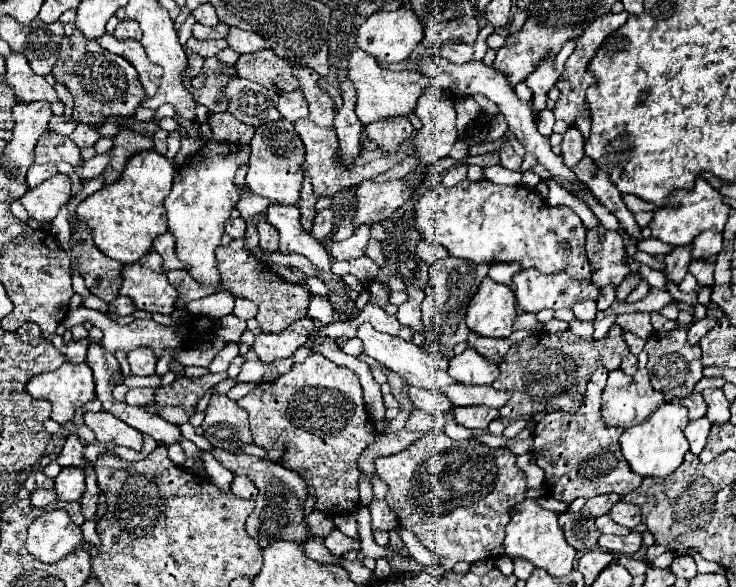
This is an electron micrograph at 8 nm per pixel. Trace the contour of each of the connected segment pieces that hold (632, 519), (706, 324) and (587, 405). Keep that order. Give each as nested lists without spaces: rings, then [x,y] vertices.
[[[623,501],[609,509],[609,517],[615,523],[619,523],[623,527],[629,527],[629,529],[633,529],[635,525],[641,523],[641,511],[635,505],[629,505],[629,503],[623,503]]]
[[[705,317],[705,319],[699,319],[695,321],[691,327],[689,327],[689,345],[697,345],[699,339],[717,323],[715,317]]]
[[[599,367],[593,371],[587,391],[583,395],[581,407],[577,413],[549,413],[535,425],[535,445],[533,455],[537,465],[545,471],[545,487],[549,495],[557,501],[571,503],[577,497],[597,497],[607,493],[625,495],[637,489],[643,481],[641,475],[629,469],[621,449],[619,449],[619,435],[623,433],[621,427],[607,427],[601,421],[599,407],[601,407],[601,391],[605,389],[607,371]]]

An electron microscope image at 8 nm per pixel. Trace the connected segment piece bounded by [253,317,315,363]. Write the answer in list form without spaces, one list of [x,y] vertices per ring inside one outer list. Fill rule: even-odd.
[[[303,317],[281,333],[263,333],[263,337],[255,337],[253,349],[261,361],[273,363],[275,359],[291,357],[313,333],[315,321],[311,317]]]

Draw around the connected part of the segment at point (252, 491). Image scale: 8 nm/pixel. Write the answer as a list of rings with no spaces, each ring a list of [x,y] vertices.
[[[235,477],[231,483],[231,491],[239,499],[255,499],[257,497],[257,487],[247,477]]]

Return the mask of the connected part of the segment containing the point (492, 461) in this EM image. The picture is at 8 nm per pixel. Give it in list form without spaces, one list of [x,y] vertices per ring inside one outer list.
[[[427,431],[421,439],[413,441],[413,443],[411,443],[407,449],[403,449],[401,453],[395,453],[395,455],[389,455],[389,457],[377,457],[377,459],[375,459],[375,469],[377,469],[379,477],[385,481],[385,485],[389,487],[389,491],[387,491],[387,505],[397,513],[399,527],[411,531],[411,533],[419,539],[419,543],[437,559],[437,563],[439,563],[445,571],[451,571],[453,565],[459,563],[459,561],[475,563],[475,561],[479,561],[479,559],[489,559],[489,557],[499,557],[499,555],[503,555],[501,541],[503,541],[503,537],[505,537],[505,525],[510,521],[509,509],[511,509],[515,503],[519,503],[519,501],[525,499],[523,493],[525,493],[525,489],[527,489],[527,485],[525,485],[525,473],[515,465],[515,455],[513,455],[507,447],[491,449],[491,447],[485,447],[485,445],[481,445],[481,443],[477,443],[477,441],[453,441],[453,439],[449,439],[449,437],[447,437],[445,433],[441,433],[441,431],[439,431],[439,433]]]

